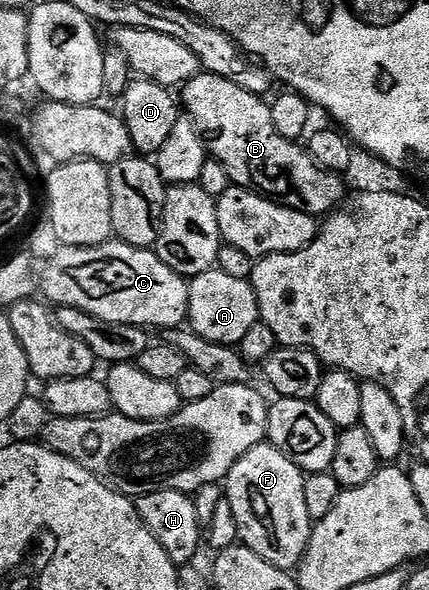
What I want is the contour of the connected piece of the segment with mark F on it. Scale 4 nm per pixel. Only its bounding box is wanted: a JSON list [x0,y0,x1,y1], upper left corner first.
[226,443,314,570]

